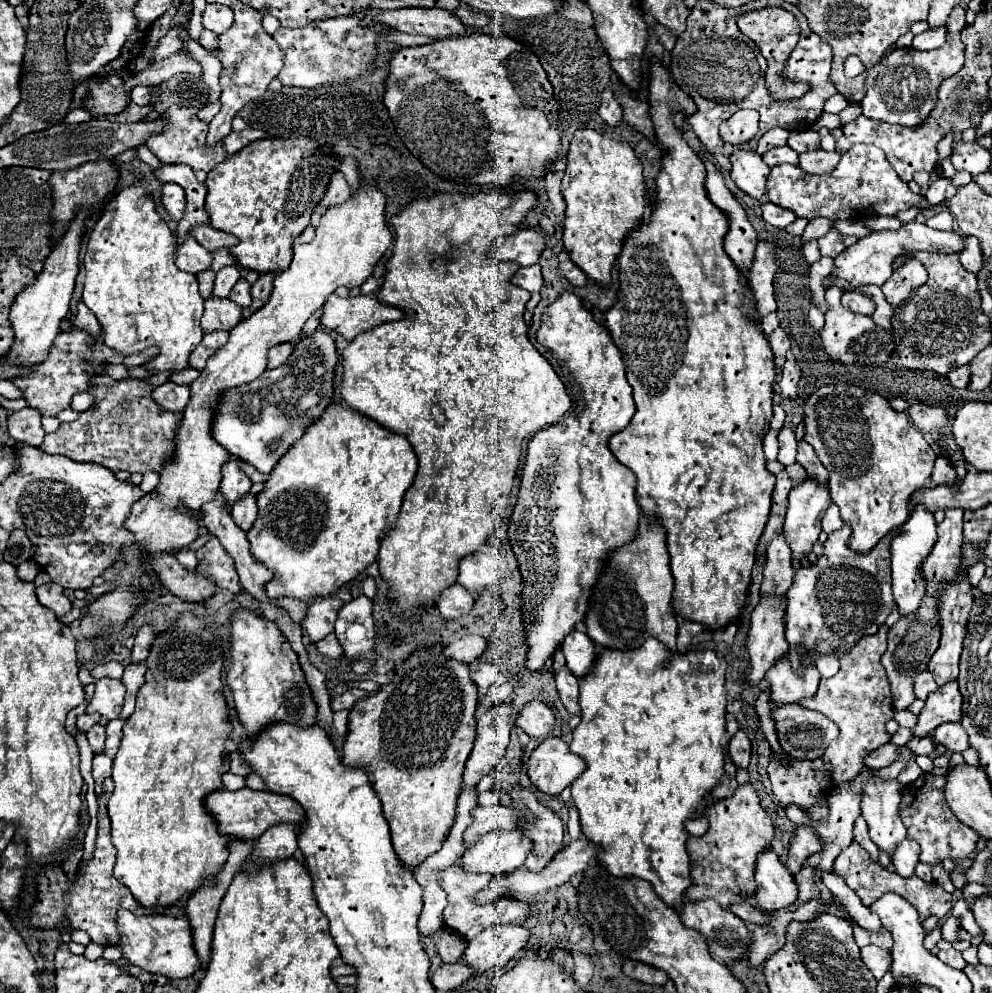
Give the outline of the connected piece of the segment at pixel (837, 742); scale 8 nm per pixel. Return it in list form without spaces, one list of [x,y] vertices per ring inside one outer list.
[[[880,626],[874,636],[864,636],[850,650],[842,650],[840,670],[832,678],[822,678],[818,692],[810,698],[804,698],[800,706],[822,712],[828,716],[840,730],[838,738],[830,742],[824,756],[818,760],[792,760],[784,764],[774,752],[770,754],[768,776],[772,782],[772,792],[778,798],[782,808],[798,806],[800,810],[810,810],[818,804],[818,796],[830,792],[836,786],[850,784],[860,770],[864,768],[864,758],[872,750],[890,742],[886,732],[886,722],[894,718],[894,706],[890,698],[890,686],[886,672],[882,670],[880,658],[886,652],[886,634],[888,626]]]

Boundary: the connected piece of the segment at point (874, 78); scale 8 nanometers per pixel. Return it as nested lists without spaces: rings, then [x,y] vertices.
[[[954,6],[944,26],[948,34],[944,46],[930,52],[896,48],[884,54],[870,70],[866,70],[864,98],[860,102],[864,116],[876,118],[888,124],[900,124],[906,128],[918,128],[930,116],[930,110],[934,110],[934,102],[938,102],[938,96],[936,96],[938,84],[954,76],[964,64],[964,46],[960,40],[960,30],[966,26],[964,8]]]

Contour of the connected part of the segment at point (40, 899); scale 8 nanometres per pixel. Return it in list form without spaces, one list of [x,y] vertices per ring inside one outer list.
[[[102,792],[98,796],[98,832],[96,832],[96,848],[94,854],[86,860],[84,868],[78,868],[74,878],[68,878],[64,870],[58,864],[48,864],[38,876],[36,876],[36,902],[30,910],[28,926],[32,928],[54,928],[64,932],[64,924],[70,926],[70,930],[84,930],[92,942],[102,946],[116,946],[118,944],[118,930],[116,930],[116,912],[120,908],[132,910],[140,914],[142,910],[148,910],[152,914],[156,912],[168,912],[170,908],[144,908],[130,890],[120,884],[114,874],[114,862],[116,862],[116,850],[110,842],[110,818],[106,810],[110,792]]]

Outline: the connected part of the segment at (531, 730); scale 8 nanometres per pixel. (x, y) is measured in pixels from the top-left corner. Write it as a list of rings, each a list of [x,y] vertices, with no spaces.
[[[530,700],[516,716],[516,726],[522,728],[532,738],[548,736],[554,730],[554,724],[556,724],[556,718],[552,708],[538,700]]]

